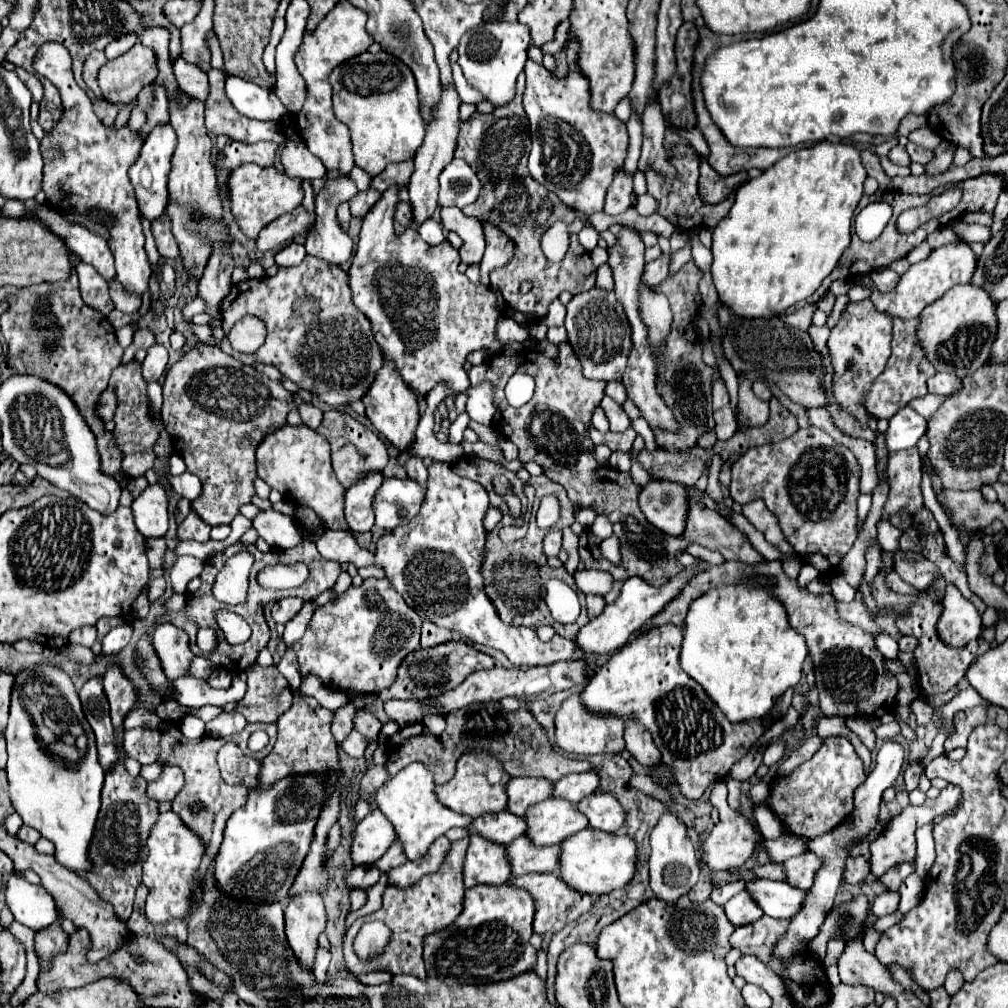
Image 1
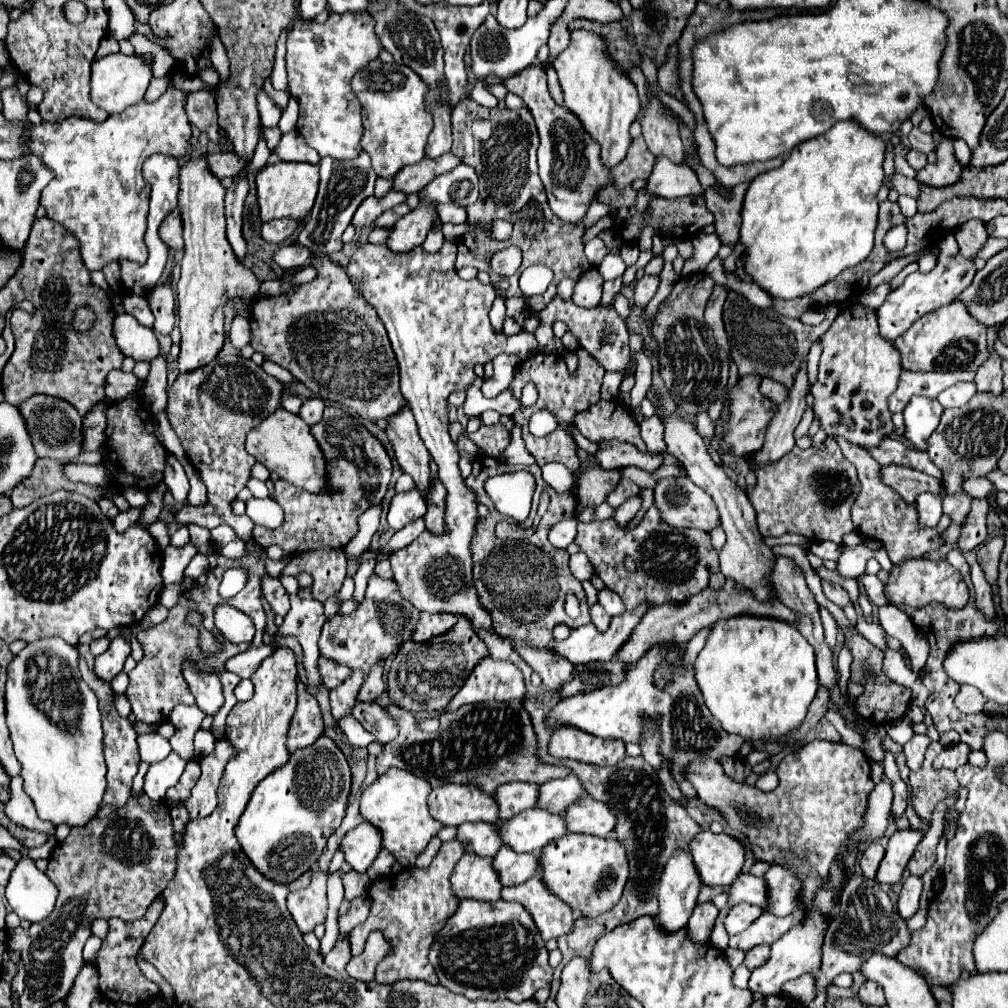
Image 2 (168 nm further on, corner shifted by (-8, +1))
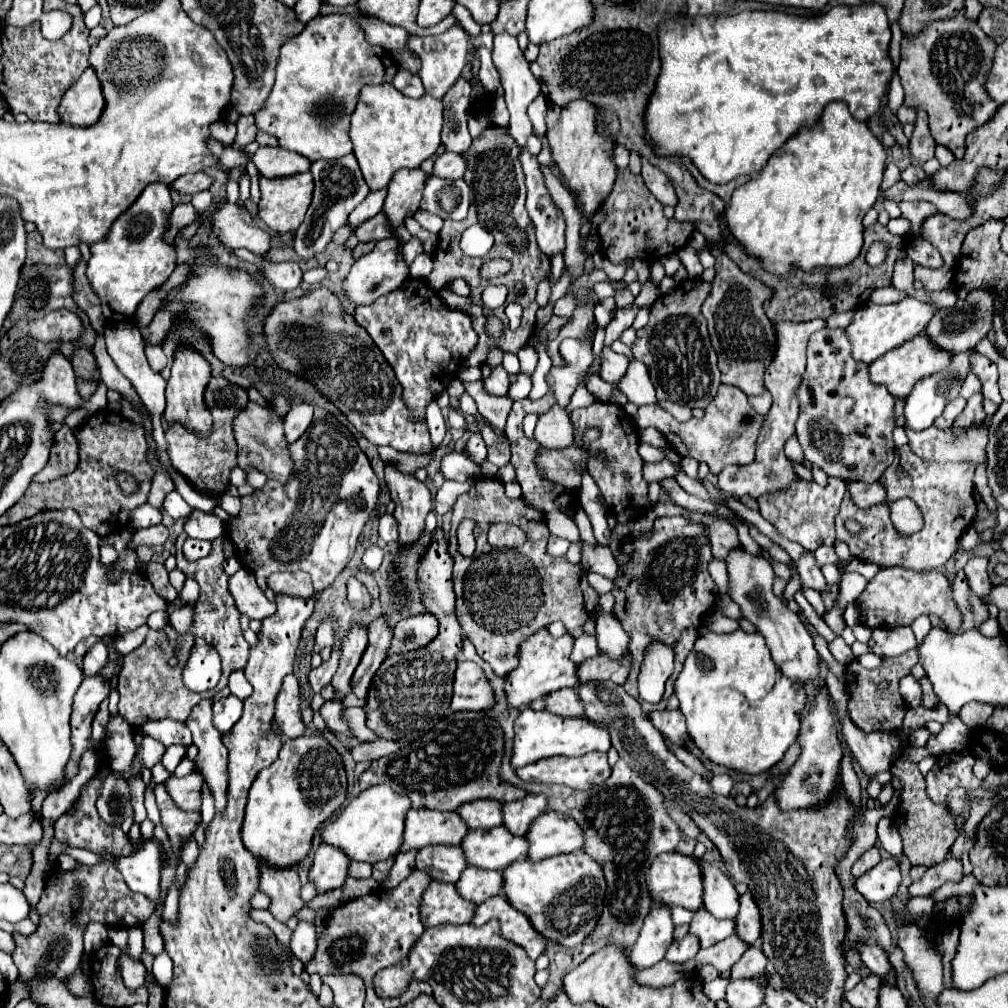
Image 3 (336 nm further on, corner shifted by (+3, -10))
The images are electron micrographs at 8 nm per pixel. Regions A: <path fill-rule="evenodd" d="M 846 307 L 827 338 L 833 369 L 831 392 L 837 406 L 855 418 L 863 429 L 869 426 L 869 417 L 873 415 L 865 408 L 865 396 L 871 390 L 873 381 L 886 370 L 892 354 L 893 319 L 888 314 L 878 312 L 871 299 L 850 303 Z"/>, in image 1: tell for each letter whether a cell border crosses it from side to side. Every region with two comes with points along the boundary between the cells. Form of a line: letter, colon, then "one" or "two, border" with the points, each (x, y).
A: one

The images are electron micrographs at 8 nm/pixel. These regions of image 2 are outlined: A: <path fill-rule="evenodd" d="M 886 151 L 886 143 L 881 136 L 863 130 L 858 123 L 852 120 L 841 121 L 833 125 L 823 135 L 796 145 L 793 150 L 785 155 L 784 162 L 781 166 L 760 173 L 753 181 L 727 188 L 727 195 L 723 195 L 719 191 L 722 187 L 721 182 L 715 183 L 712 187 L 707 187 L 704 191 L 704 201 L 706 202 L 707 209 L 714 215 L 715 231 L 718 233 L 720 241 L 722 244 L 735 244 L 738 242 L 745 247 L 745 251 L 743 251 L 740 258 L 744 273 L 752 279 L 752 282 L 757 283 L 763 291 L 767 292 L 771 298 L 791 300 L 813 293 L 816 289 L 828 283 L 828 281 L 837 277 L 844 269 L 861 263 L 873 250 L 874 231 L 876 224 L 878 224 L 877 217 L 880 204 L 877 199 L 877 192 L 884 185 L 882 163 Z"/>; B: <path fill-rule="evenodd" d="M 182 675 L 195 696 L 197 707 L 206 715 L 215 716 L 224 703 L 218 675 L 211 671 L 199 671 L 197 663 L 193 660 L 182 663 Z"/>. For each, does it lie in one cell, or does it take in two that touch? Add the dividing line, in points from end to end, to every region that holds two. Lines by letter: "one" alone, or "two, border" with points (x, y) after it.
A: two, border (750, 182), (745, 191), (740, 210), (741, 224), (738, 241)
B: one

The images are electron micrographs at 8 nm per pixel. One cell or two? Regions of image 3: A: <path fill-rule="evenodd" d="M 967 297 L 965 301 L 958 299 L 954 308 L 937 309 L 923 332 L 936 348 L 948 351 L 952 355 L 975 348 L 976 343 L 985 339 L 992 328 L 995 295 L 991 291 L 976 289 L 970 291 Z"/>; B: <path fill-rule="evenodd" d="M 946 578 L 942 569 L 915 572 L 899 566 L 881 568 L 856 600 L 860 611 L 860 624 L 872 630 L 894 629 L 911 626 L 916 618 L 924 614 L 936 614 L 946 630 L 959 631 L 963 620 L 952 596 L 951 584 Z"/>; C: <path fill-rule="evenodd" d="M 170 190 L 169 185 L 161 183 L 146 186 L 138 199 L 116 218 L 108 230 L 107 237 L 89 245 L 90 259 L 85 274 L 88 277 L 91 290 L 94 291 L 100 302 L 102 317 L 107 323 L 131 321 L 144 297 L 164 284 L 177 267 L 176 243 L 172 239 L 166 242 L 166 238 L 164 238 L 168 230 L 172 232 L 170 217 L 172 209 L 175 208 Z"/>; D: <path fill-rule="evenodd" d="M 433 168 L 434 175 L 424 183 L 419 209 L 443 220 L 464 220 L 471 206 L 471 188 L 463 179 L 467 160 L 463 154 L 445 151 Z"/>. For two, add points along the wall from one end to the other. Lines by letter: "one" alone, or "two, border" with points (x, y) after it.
A: one
B: one
C: one
D: two, border (434, 175), (448, 177), (462, 178)

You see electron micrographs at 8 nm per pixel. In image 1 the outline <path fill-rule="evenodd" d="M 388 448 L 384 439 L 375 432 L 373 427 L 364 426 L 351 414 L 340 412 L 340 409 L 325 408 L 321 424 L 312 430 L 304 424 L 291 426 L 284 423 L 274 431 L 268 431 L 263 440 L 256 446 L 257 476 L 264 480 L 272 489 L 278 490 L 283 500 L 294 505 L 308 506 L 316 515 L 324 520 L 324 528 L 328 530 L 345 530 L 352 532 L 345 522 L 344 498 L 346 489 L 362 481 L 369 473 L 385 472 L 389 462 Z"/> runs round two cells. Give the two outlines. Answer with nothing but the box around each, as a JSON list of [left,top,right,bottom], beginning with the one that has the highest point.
[[316,408,389,489],[256,423,352,532]]

